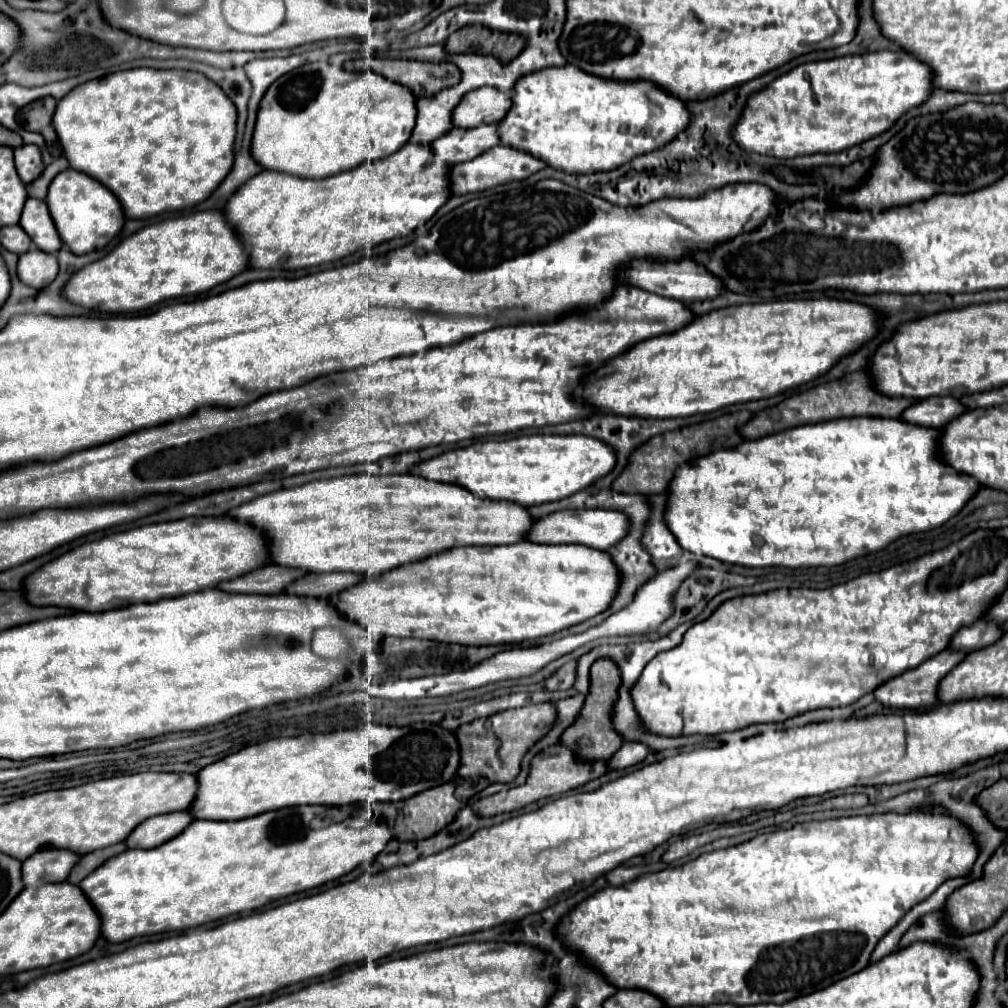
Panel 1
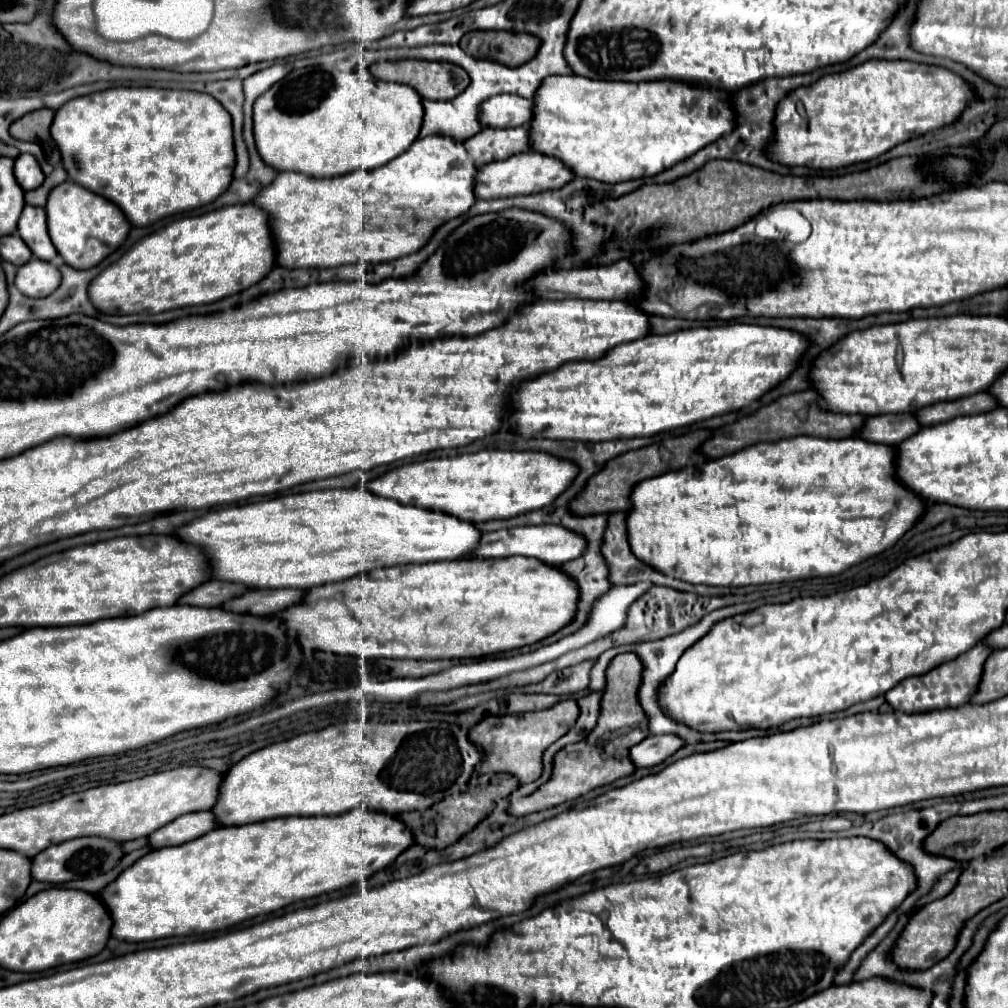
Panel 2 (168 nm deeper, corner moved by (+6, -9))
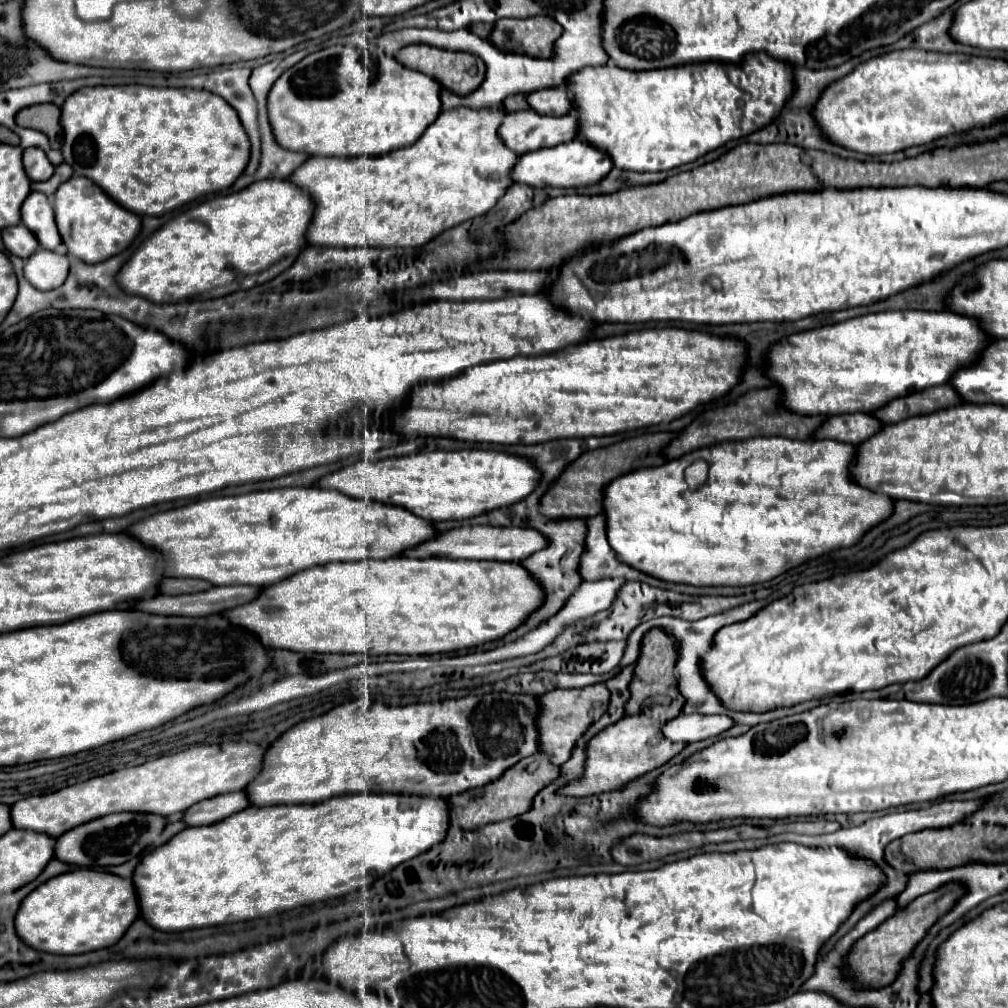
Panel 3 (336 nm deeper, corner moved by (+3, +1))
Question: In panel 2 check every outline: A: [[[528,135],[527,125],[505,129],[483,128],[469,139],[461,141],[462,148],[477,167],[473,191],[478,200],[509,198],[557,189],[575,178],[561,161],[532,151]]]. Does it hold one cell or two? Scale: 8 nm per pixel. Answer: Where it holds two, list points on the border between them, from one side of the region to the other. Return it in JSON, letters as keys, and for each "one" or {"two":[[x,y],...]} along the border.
{"A":{"two":[[529,149],[511,154],[503,159],[487,162],[477,168]]}}

